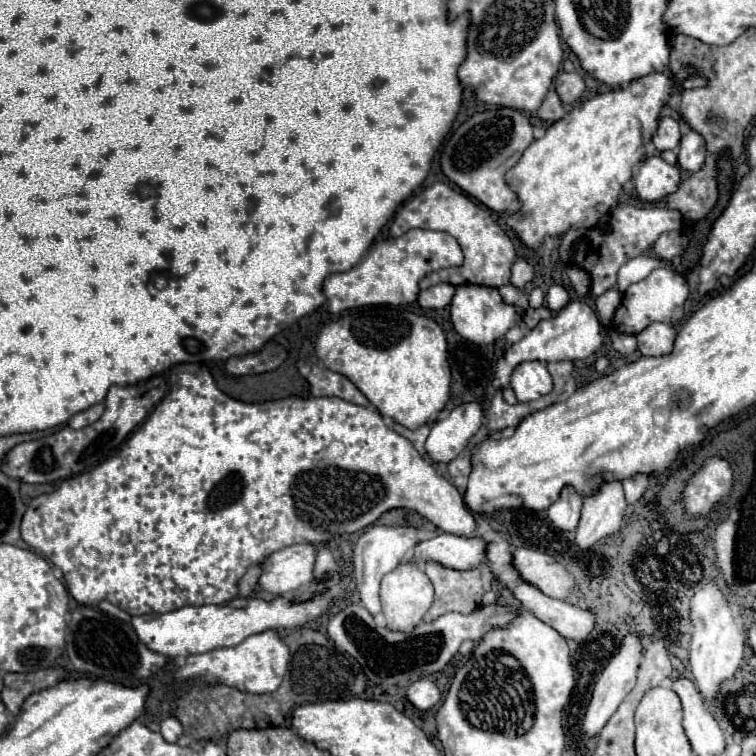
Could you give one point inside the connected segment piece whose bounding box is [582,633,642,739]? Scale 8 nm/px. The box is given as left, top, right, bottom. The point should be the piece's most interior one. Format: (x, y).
(616, 680)

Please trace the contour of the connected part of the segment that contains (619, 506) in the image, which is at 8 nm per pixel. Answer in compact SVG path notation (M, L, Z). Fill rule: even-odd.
M606 481L590 497L586 497L576 529L578 551L586 551L596 541L616 533L620 529L624 509L626 499L622 491L622 481Z

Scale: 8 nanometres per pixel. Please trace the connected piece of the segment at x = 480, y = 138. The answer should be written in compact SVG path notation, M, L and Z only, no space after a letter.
M500 107L492 111L474 113L446 139L440 153L440 169L466 195L474 197L488 209L500 213L506 211L512 199L516 199L516 195L504 181L504 173L518 163L524 149L532 141L532 125L516 109Z

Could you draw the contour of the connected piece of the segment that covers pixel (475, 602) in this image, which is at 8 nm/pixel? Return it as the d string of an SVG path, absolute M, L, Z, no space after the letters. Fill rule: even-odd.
M428 561L424 571L426 571L426 575L430 577L430 581L432 581L432 585L434 585L434 591L436 591L434 603L432 603L432 607L428 609L428 613L424 615L424 621L434 621L434 619L438 619L440 615L450 613L450 611L458 611L458 613L462 613L462 615L468 615L468 613L472 613L474 609L478 609L478 605L480 605L480 601L482 601L482 595L492 589L492 573L490 573L490 569L488 569L486 563L478 565L476 569L458 571L458 569L446 569L446 567L442 567L442 565L434 565L434 561Z

